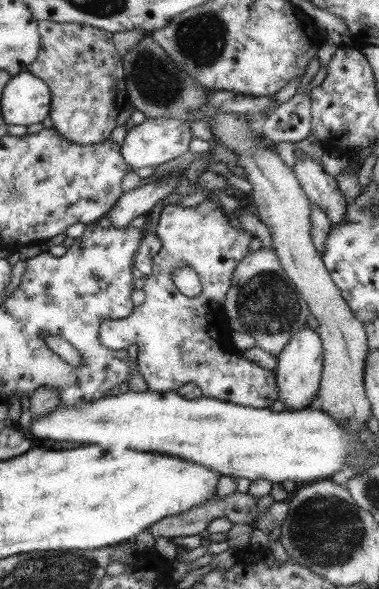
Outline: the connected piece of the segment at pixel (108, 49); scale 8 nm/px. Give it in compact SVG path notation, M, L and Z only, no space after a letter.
M39 22L39 56L37 62L29 66L27 72L35 74L47 86L51 86L51 122L53 128L73 144L79 146L93 146L109 140L111 130L117 126L115 118L123 112L127 104L127 90L123 82L123 68L121 68L121 54L113 44L113 34L107 30L99 30L85 24L73 22Z

